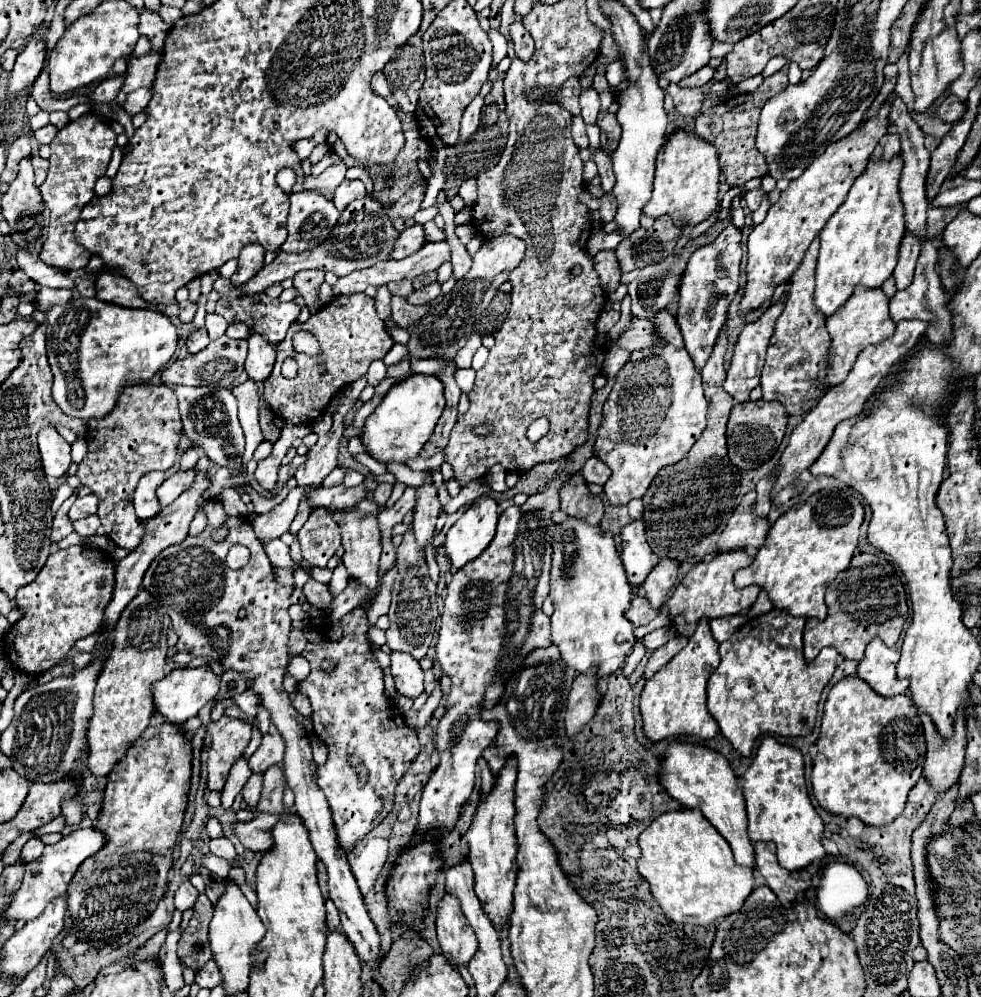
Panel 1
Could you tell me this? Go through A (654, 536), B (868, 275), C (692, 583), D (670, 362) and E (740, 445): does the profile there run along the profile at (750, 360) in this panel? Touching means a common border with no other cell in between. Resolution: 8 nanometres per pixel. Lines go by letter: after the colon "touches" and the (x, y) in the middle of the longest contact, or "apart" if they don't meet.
A: touches (725, 389)
B: apart
C: apart
D: apart
E: touches (741, 401)

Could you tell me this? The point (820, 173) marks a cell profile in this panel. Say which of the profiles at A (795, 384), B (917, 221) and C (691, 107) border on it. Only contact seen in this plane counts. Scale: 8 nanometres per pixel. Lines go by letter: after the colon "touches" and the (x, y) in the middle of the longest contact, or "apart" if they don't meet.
A: touches (802, 258)
B: touches (889, 114)
C: apart

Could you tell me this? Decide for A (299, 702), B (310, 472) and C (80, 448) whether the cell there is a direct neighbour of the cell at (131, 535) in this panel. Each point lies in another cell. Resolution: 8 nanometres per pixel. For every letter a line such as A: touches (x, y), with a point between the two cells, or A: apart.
A: apart
B: apart
C: touches (86, 447)

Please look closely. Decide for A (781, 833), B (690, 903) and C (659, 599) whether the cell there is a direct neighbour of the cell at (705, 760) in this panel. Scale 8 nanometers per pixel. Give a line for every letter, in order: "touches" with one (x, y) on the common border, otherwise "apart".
A: touches (745, 811)
B: touches (720, 835)
C: apart

